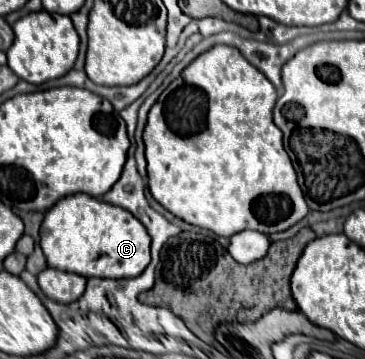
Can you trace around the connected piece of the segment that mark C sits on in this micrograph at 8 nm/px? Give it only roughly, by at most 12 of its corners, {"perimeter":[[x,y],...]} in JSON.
{"perimeter":[[87,194],[41,224],[51,268],[133,278],[151,238],[135,216]]}

